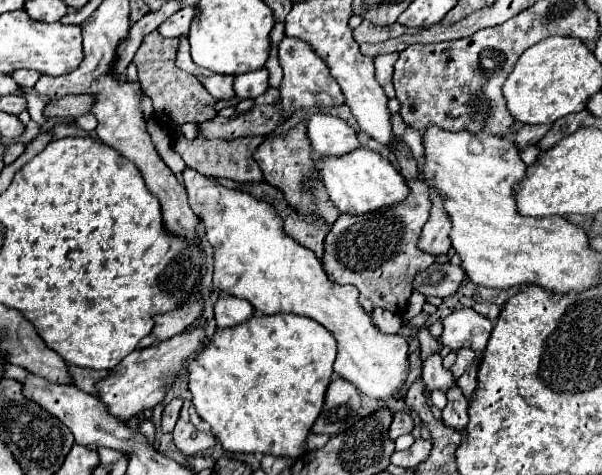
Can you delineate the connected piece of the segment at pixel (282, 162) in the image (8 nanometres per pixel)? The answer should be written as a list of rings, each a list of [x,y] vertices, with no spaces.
[[[299,121],[287,133],[267,135],[265,141],[255,149],[253,159],[259,163],[259,167],[265,175],[265,181],[269,185],[277,187],[285,195],[285,199],[289,201],[289,205],[293,209],[297,209],[299,213],[321,215],[327,221],[327,225],[335,223],[335,219],[339,217],[339,209],[329,201],[325,185],[321,181],[321,175],[317,171],[313,171],[313,149],[307,139],[303,121]]]

